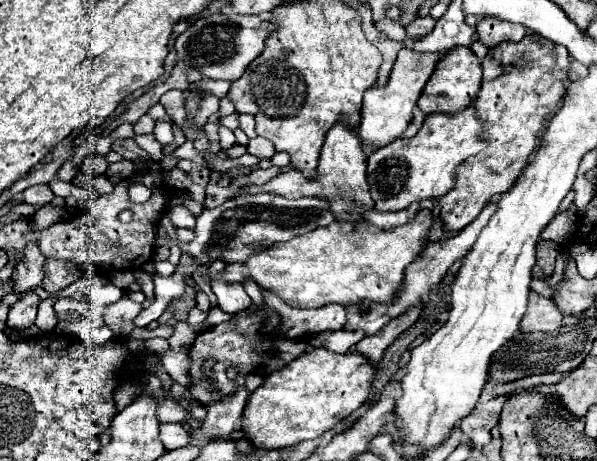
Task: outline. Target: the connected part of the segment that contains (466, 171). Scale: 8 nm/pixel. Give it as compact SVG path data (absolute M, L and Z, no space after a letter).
M526 34L520 42L502 42L490 48L482 60L482 68L482 88L474 106L484 120L482 138L488 142L488 148L458 166L454 188L440 198L440 218L448 234L456 234L470 224L494 194L510 190L522 174L528 156L538 146L538 134L546 118L560 106L566 94L564 80L568 80L570 54L564 46L556 46L542 36Z

